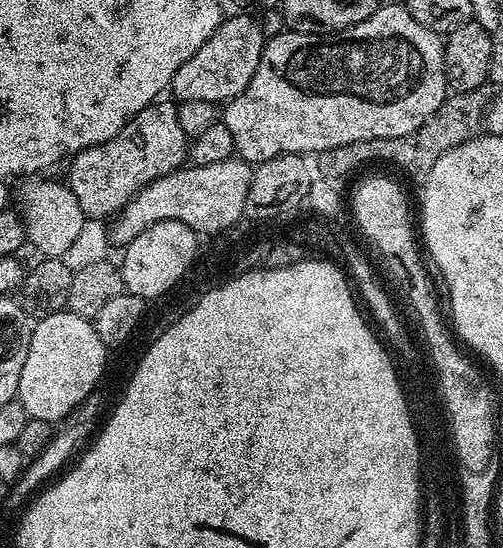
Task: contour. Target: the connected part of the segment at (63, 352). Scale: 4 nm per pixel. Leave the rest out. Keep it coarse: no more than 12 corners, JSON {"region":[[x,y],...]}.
{"region":[[66,308],[34,323],[17,400],[59,424],[97,390],[109,348]]}

